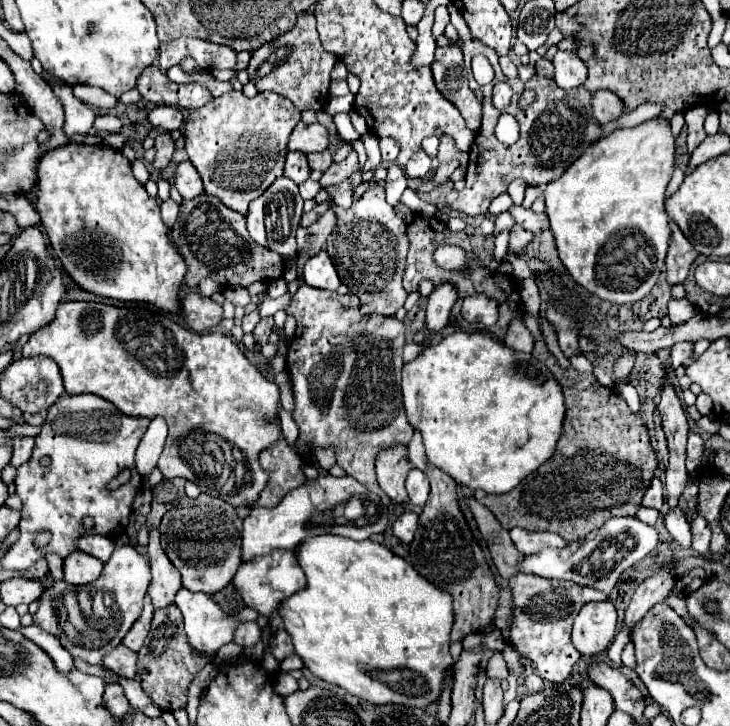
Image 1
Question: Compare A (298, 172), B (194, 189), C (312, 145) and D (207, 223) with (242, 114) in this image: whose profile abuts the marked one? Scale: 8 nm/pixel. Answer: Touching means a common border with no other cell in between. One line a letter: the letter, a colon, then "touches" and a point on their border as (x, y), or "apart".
A: touches (284, 162)
B: touches (199, 174)
C: touches (289, 135)
D: touches (224, 203)

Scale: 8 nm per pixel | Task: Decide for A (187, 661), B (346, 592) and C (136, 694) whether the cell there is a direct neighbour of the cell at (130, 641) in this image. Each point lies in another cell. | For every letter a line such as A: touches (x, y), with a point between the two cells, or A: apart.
A: touches (148, 631)
B: apart
C: apart

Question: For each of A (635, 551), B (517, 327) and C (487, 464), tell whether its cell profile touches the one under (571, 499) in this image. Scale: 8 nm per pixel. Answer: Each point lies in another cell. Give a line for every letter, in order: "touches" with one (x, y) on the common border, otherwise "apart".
A: touches (601, 526)
B: touches (530, 334)
C: touches (558, 437)

